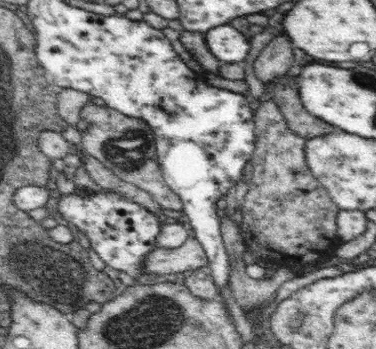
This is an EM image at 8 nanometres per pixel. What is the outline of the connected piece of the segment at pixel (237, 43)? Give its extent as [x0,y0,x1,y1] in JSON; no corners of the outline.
[205,24,250,63]

